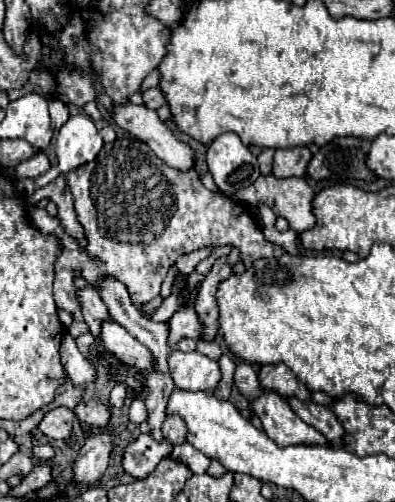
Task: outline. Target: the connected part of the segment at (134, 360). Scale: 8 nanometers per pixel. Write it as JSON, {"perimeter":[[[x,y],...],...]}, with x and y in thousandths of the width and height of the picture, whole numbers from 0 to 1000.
{"perimeter":[[[266,637],[256,649],[256,689],[301,709],[311,721],[372,741],[382,733],[382,701],[347,681],[306,645],[291,637]]]}

